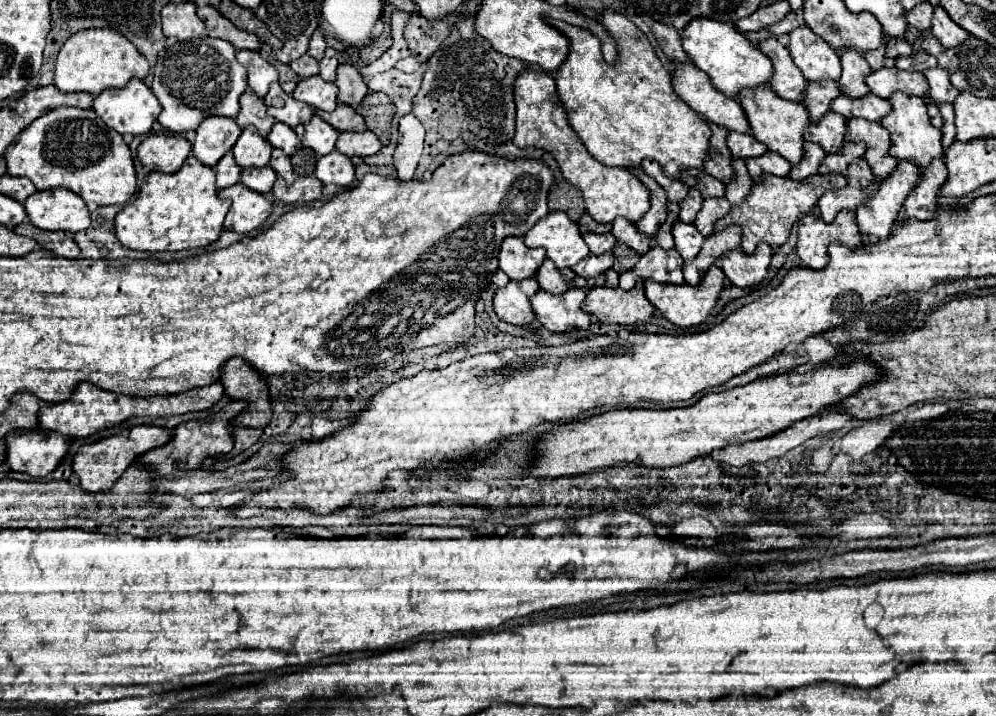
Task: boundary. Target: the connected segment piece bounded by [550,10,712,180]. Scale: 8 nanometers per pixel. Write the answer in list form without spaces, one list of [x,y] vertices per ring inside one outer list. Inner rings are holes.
[[[604,10],[598,20],[604,24],[608,34],[618,42],[620,46],[620,62],[616,66],[608,66],[602,58],[600,50],[600,38],[584,28],[570,26],[566,22],[550,22],[560,32],[564,32],[570,40],[570,54],[566,62],[556,72],[556,88],[562,98],[562,104],[566,106],[568,120],[576,134],[582,138],[586,150],[600,160],[606,166],[614,168],[638,168],[644,158],[650,158],[662,166],[662,172],[666,176],[672,176],[672,180],[680,180],[684,170],[704,170],[706,160],[710,158],[710,126],[704,118],[700,118],[686,102],[674,92],[672,86],[672,74],[664,68],[664,64],[654,54],[646,34],[634,26],[626,16]]]

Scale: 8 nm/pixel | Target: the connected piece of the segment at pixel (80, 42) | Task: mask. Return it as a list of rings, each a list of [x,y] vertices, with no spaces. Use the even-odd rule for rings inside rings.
[[[108,28],[82,30],[62,44],[54,68],[54,86],[62,92],[90,92],[98,96],[106,88],[126,86],[130,78],[146,78],[148,70],[146,58],[122,34]]]

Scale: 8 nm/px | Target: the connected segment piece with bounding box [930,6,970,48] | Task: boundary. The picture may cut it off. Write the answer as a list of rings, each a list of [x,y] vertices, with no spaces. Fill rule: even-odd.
[[[942,6],[934,8],[934,18],[932,18],[932,28],[930,28],[932,36],[940,40],[940,44],[944,48],[956,48],[958,44],[962,44],[962,40],[968,40],[970,34],[960,28]]]

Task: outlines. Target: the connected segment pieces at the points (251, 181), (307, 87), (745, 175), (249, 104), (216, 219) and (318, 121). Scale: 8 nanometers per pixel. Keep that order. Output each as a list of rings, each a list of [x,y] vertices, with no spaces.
[[[268,166],[264,168],[246,168],[242,170],[242,184],[246,184],[248,188],[260,192],[260,194],[268,194],[272,190],[272,184],[276,180],[276,172]]]
[[[320,76],[304,78],[298,82],[296,90],[292,92],[294,100],[310,104],[314,110],[324,110],[324,112],[334,112],[338,106],[338,90],[334,82],[324,82]]]
[[[734,160],[734,172],[736,172],[736,178],[732,180],[732,184],[726,186],[726,200],[730,200],[730,204],[742,204],[746,202],[746,196],[750,196],[754,180],[744,160]]]
[[[246,90],[242,96],[240,96],[240,112],[236,116],[236,122],[240,128],[246,128],[246,126],[256,126],[260,136],[268,136],[274,120],[272,116],[268,116],[266,112],[266,104],[262,98],[258,98],[252,90]]]
[[[188,156],[182,168],[174,174],[150,172],[138,194],[128,202],[114,218],[116,238],[122,246],[144,252],[176,252],[206,248],[218,240],[224,230],[222,222],[228,212],[228,204],[218,198],[214,184],[214,168]]]
[[[314,114],[314,118],[308,124],[296,126],[294,130],[296,130],[302,146],[314,150],[318,156],[330,154],[334,150],[338,132],[334,132],[334,128],[330,128],[330,124],[326,124],[318,114]]]

